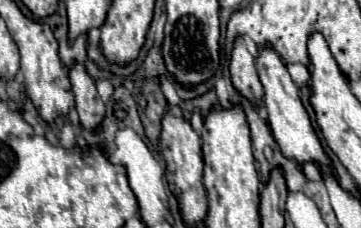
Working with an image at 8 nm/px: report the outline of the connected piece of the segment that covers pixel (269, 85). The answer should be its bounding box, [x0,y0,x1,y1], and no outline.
[256,48,334,172]

